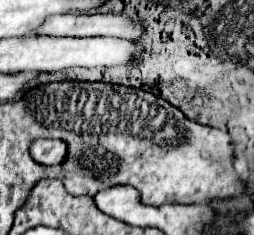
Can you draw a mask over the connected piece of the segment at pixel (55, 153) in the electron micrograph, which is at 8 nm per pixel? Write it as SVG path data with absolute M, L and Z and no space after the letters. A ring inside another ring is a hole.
M35 140L31 144L31 156L33 160L37 160L39 164L51 166L51 164L59 164L67 154L67 146L61 140Z

